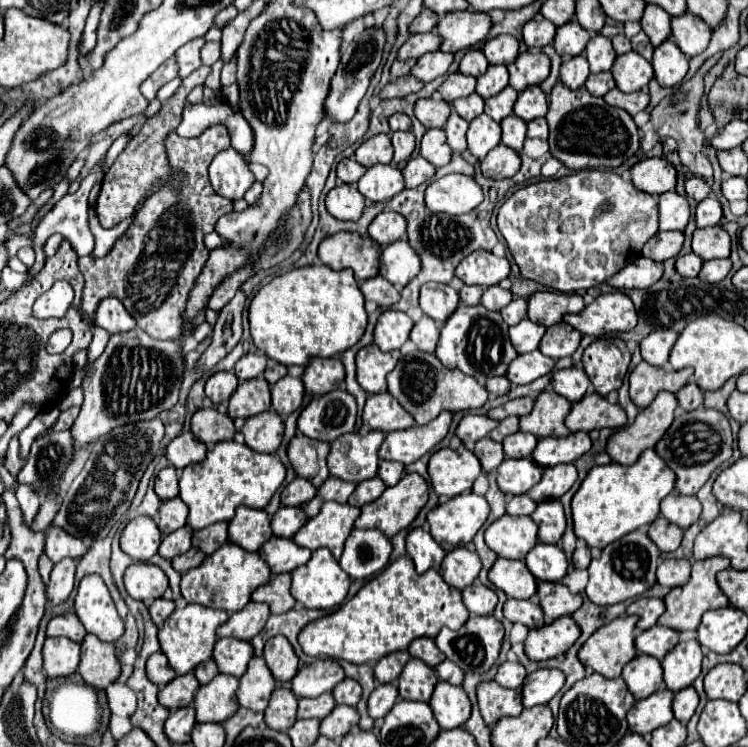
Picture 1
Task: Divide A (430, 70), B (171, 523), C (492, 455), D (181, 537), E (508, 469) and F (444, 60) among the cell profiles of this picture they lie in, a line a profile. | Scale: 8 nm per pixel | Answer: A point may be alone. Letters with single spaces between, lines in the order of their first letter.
A F
B
C
D
E

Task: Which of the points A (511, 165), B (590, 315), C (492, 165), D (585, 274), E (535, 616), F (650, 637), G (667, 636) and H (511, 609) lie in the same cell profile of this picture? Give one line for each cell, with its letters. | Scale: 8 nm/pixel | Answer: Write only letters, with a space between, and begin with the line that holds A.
A C
B
D
E H
F G

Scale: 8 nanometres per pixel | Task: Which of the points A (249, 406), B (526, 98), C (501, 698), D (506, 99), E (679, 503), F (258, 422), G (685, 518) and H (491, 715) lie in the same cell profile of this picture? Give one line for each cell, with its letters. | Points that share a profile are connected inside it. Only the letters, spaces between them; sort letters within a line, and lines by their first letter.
A
B
C H
D
E G
F

